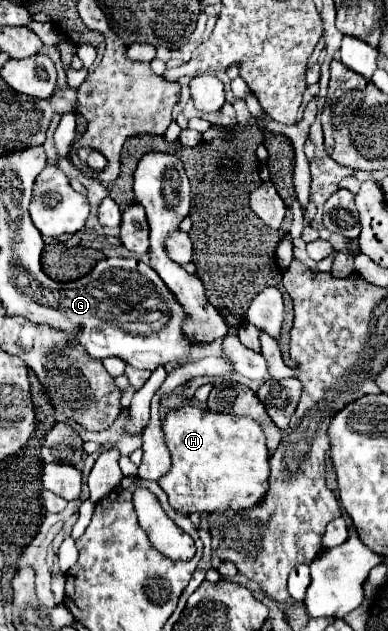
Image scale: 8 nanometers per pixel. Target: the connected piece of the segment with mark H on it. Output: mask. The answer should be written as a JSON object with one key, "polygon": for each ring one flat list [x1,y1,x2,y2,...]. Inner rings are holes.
{"polygon":[[186,405,170,411,162,429,172,455,172,467,158,483,176,511,212,513,248,509,262,501,268,487,270,465,266,437,258,423,246,417,212,413]]}

